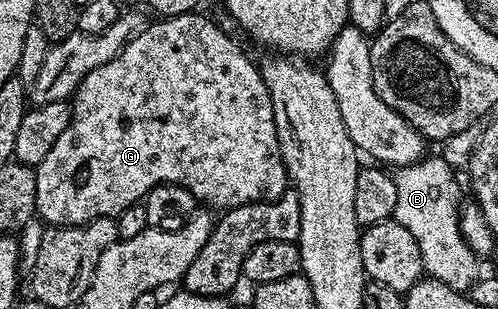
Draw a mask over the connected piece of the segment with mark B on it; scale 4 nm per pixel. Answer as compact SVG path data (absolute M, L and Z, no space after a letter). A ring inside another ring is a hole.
M422 157L392 172L395 181L393 218L411 232L411 237L415 237L415 245L419 245L419 253L423 257L424 274L428 278L443 281L443 285L451 289L465 293L476 285L479 278L479 256L469 248L461 232L461 187L453 176L456 175L454 168L449 167L445 159L429 158Z

